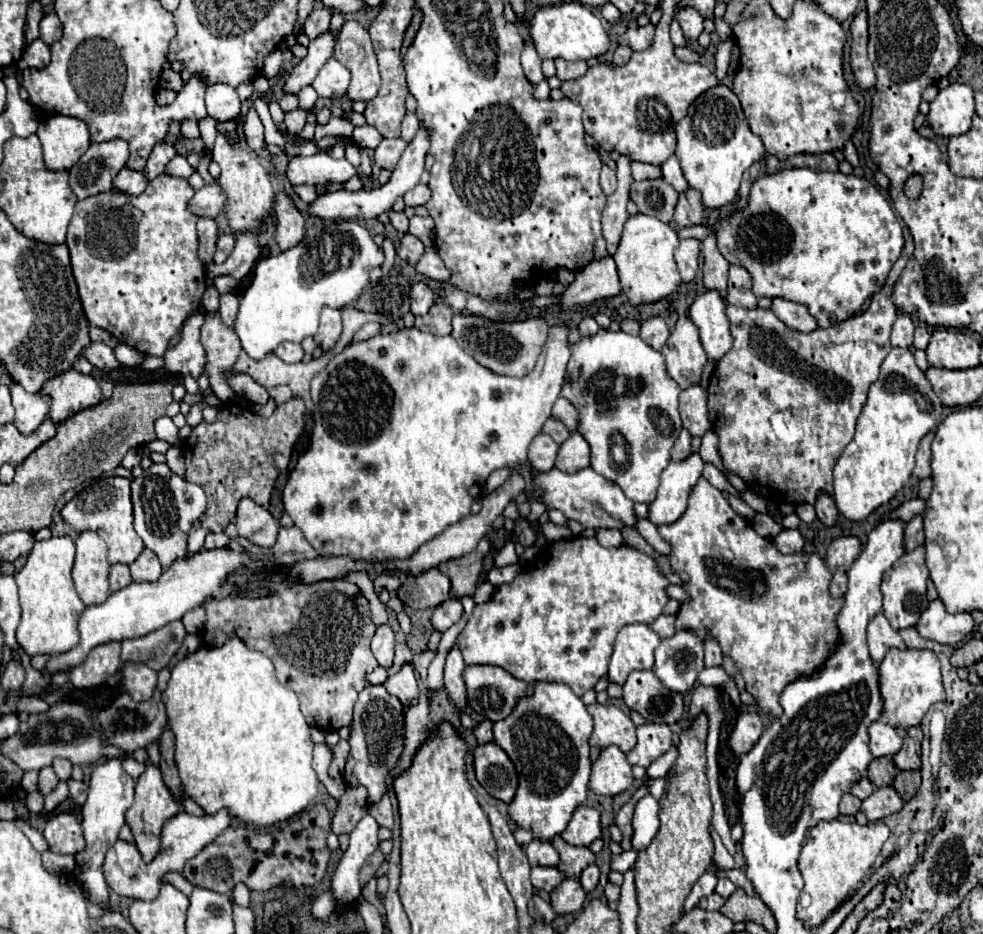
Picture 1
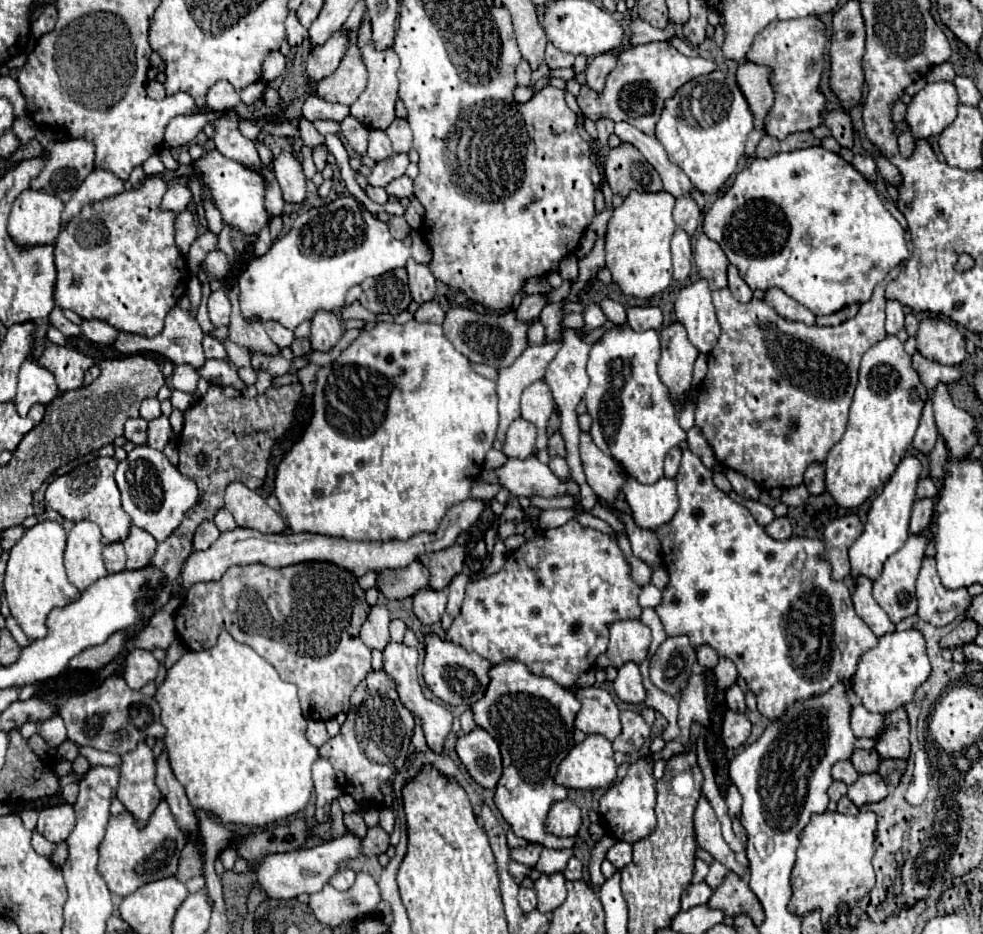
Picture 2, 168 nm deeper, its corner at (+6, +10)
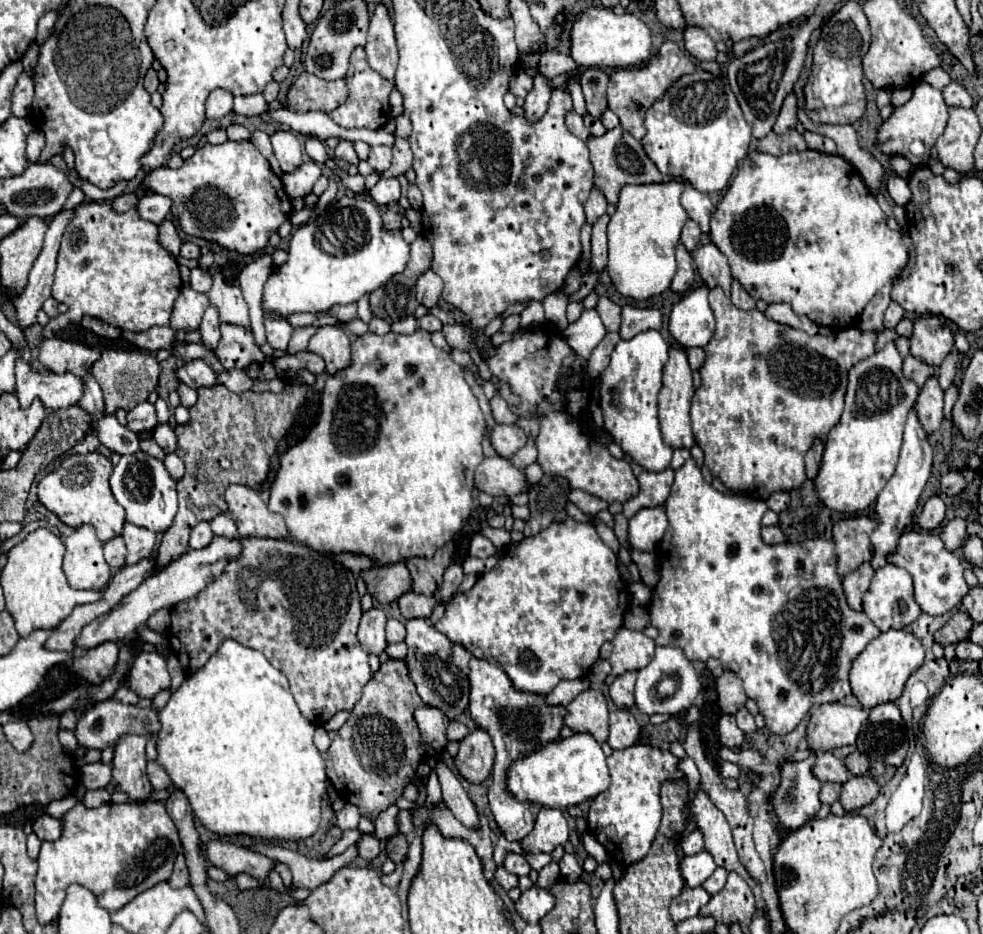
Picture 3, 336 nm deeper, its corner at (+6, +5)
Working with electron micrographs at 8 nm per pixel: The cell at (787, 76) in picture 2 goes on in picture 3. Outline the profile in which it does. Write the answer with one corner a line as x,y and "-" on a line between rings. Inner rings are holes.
792,92
790,96
786,96
786,100
782,104
782,110
780,110
778,120
774,124
774,132
784,134
786,130
794,128
796,124
798,124
798,100
796,100
796,94

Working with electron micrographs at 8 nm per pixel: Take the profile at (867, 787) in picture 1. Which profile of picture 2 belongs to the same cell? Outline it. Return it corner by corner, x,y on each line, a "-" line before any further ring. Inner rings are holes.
838,761
838,763
832,767
832,779
842,781
842,783
846,783
846,785
852,785
852,783
858,779
858,773
856,773
856,769
852,767
850,761

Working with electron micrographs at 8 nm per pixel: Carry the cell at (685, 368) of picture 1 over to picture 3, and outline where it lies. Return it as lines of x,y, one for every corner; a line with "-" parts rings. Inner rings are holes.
680,344
670,346
670,358
662,372
662,392
658,394
658,416
662,426
662,438
672,448
680,446
690,448
694,444
694,434
690,430
690,416
688,416
692,396
694,396
694,386
692,386
692,368
688,364
688,354

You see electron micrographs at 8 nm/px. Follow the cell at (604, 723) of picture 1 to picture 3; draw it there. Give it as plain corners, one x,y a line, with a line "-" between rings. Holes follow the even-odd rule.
584,690
568,704
564,724
574,732
588,732
600,744
608,740
608,702
600,690

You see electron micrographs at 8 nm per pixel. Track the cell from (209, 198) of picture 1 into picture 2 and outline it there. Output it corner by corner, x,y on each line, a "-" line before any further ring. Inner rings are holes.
176,183
176,185
168,185
168,191
164,193
164,197
160,201
160,207
164,211
180,213
190,205
190,201
192,201
190,189
184,183

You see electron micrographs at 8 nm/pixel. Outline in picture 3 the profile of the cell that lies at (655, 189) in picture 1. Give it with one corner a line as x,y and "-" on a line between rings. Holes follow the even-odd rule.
622,128
608,130
602,138
592,136
588,140
588,148
590,148
590,162
594,166
594,186
604,192
610,204
618,202
618,192
626,184
658,184
664,180
656,164
646,156
642,142

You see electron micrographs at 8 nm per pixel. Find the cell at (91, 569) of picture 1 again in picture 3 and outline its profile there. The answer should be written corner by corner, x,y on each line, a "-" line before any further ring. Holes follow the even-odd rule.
92,526
76,528
66,540
66,556
64,556
64,574
72,588
80,590
102,590
112,578
112,570
102,556
102,542
96,538

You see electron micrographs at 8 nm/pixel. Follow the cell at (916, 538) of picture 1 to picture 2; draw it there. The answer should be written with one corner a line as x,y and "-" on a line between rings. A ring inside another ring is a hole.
924,497
918,499
912,507
912,517
910,517
910,533
918,535
920,531
924,531
930,521
932,521
932,513
934,513
934,499

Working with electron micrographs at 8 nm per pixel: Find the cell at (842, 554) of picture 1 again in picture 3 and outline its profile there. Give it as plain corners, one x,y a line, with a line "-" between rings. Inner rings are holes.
866,516
844,518
834,524
832,538
836,544
838,556
838,574
844,576
858,568
864,562
870,562
870,534
876,528
876,522

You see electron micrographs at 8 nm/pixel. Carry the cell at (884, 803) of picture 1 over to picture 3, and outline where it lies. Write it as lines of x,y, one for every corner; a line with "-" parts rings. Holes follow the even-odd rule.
852,776
844,786
842,786
842,796
840,802
846,808
846,812
860,810
862,806
874,802
878,798
880,786
872,776

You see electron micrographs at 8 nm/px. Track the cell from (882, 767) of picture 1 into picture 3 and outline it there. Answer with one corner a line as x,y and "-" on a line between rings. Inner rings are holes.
854,752
854,754
846,756
844,762
846,762
846,768
852,774
868,774
870,772
870,760
866,756
862,756
860,752

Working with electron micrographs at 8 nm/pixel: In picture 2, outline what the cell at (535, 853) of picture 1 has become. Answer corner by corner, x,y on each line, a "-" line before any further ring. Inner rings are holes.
530,843
526,847
518,847
518,849
512,849
510,851
510,857
512,861
518,861
526,867
534,867
538,863
538,857
540,857
540,851
542,851
542,845
538,843

